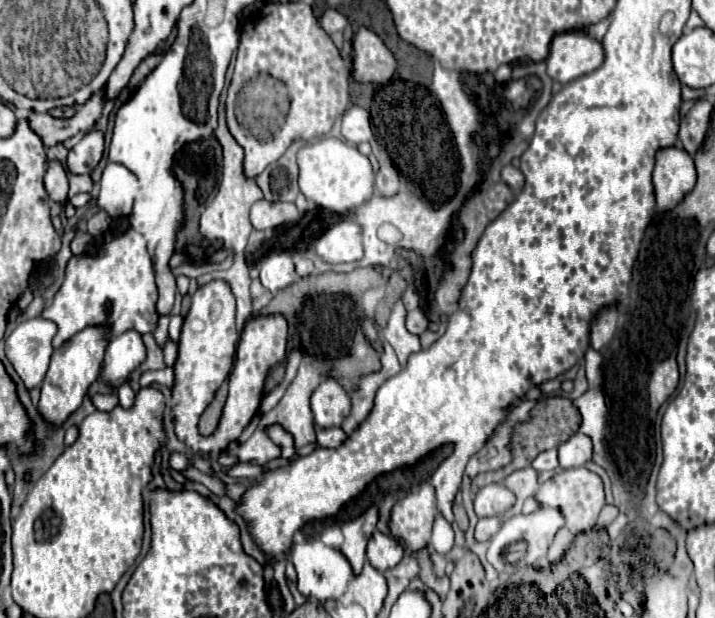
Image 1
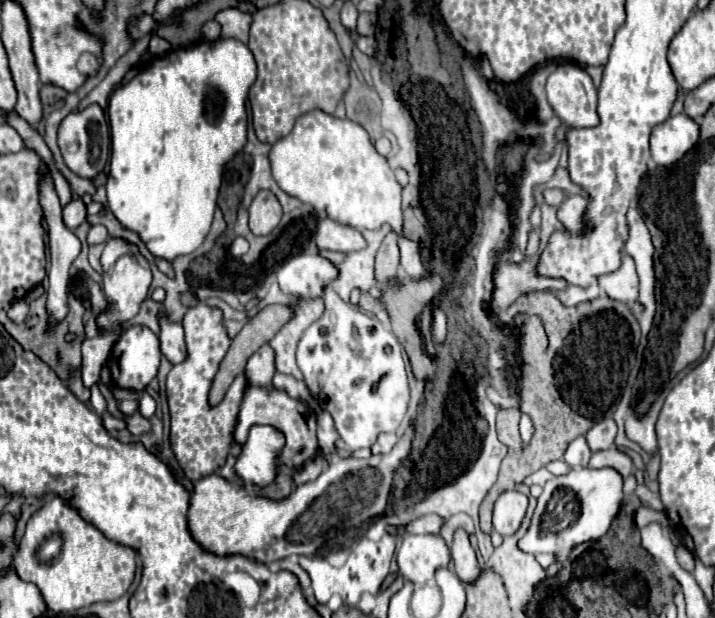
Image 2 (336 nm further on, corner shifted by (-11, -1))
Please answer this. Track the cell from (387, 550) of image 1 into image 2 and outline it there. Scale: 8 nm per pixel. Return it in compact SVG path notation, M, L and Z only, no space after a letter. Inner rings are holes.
M408 534L402 538L396 558L400 574L416 586L422 586L434 580L434 572L438 568L448 566L450 550L440 536Z

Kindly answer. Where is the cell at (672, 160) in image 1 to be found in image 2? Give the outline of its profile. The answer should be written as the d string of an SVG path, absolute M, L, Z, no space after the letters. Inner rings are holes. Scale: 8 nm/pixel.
M678 114L670 116L664 124L658 124L650 136L652 160L658 166L676 164L696 142L698 142L698 124L688 120L688 116Z

